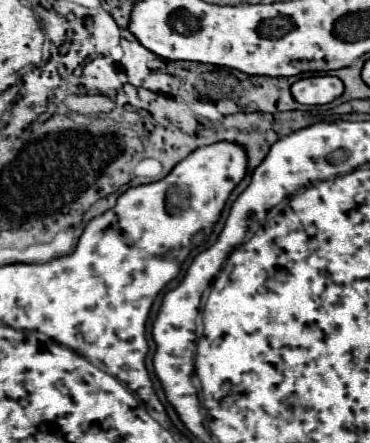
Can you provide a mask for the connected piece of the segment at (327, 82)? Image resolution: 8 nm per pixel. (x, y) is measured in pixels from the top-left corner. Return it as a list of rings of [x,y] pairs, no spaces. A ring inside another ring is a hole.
[[[314,75],[302,77],[292,85],[292,97],[302,105],[324,105],[340,97],[344,85],[338,77],[332,75]]]

